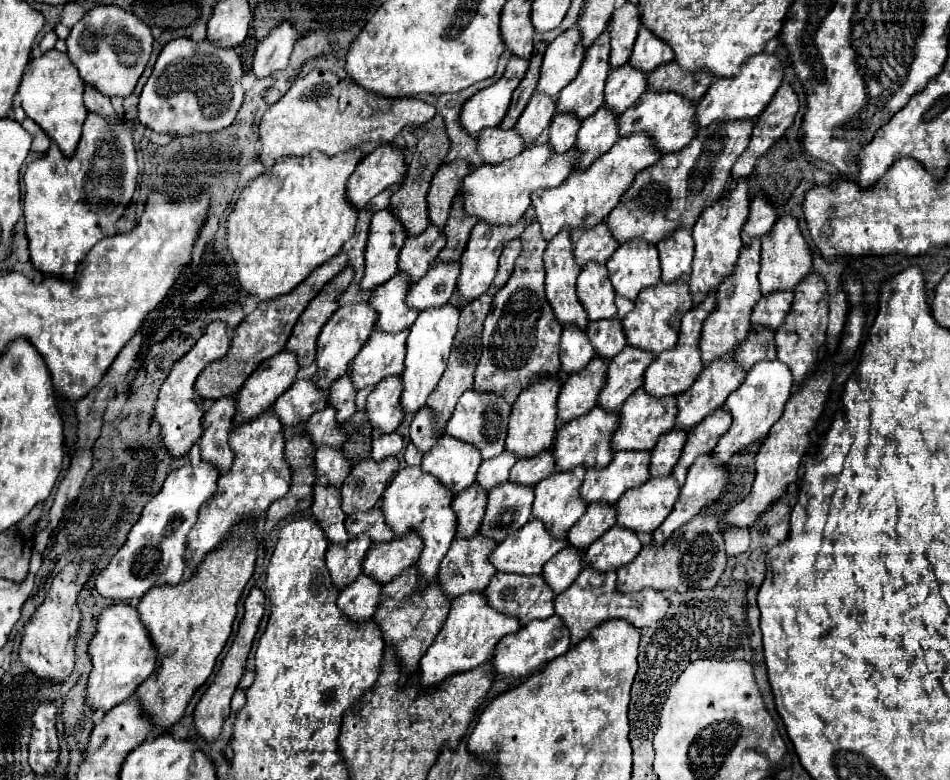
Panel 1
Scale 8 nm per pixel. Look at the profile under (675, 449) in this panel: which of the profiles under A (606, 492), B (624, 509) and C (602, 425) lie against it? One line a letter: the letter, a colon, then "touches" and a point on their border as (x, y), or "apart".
A: touches (649, 464)
B: touches (661, 476)
C: apart

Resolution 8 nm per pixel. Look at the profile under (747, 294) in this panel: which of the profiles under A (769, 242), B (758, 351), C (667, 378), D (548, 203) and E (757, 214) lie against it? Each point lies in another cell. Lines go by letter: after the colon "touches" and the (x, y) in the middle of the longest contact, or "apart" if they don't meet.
A: touches (759, 269)
B: touches (743, 338)
C: touches (701, 331)
D: apart
E: touches (751, 239)

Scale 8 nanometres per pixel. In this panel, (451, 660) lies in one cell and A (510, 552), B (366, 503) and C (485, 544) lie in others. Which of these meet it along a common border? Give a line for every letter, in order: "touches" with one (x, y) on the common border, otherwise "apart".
A: apart
B: apart
C: touches (467, 592)

